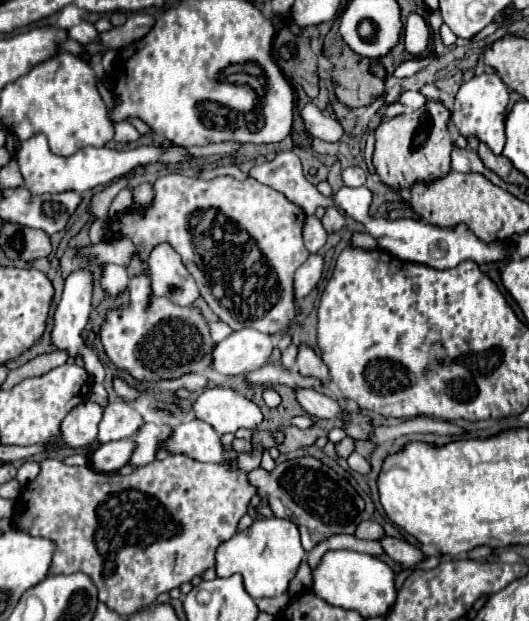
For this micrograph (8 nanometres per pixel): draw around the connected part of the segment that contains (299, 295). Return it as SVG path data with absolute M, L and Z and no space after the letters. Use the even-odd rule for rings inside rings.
M312 253L296 271L294 275L294 291L296 291L296 299L304 299L320 281L322 277L322 267L324 267L324 259L318 253Z

